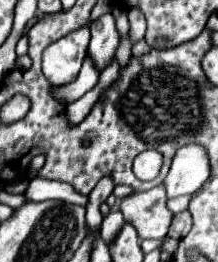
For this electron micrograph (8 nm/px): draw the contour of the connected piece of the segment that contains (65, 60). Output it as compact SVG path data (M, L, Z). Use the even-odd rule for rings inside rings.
M85 26L49 44L43 52L43 74L53 86L65 86L77 78L89 38L89 26Z

